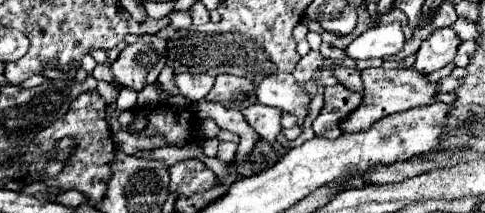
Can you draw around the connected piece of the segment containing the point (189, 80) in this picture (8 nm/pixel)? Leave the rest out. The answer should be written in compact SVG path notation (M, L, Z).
M176 74L174 82L176 82L178 94L182 98L186 98L188 102L198 102L208 94L214 78L208 74L196 74L196 76L194 74Z

